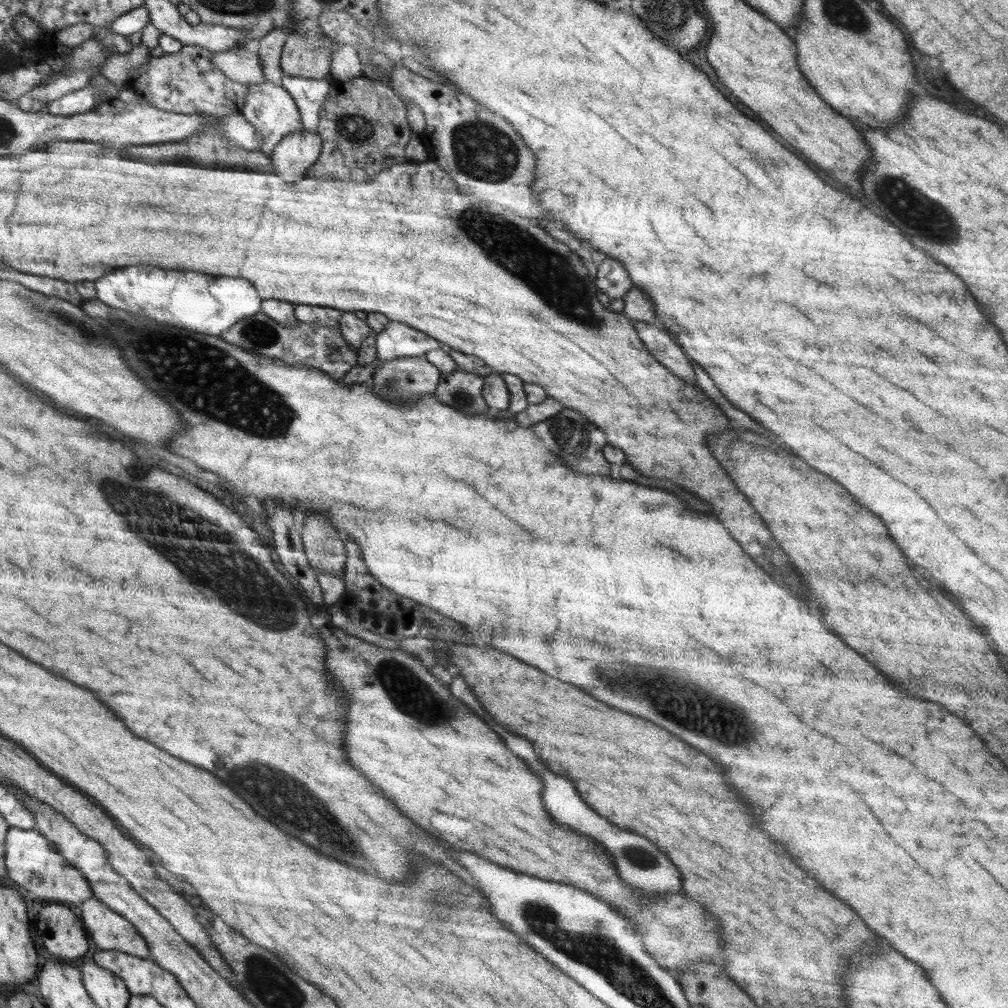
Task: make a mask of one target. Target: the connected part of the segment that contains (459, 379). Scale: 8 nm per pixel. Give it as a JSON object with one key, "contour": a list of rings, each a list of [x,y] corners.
{"contour":[[[464,371],[441,373],[434,395],[440,402],[464,414],[491,414],[493,411],[482,396],[484,381],[485,377]]]}

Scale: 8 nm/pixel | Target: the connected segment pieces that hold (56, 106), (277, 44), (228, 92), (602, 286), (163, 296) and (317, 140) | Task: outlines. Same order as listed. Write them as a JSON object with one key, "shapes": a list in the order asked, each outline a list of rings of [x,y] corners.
{"shapes":[[[[88,84],[80,90],[66,93],[58,100],[49,101],[44,111],[54,115],[70,116],[75,113],[88,112],[104,100],[108,98],[103,96],[103,88]]],[[[278,27],[273,33],[260,38],[258,50],[261,65],[265,74],[266,84],[280,86],[284,72],[281,69],[281,52],[289,37],[284,27]]],[[[183,45],[177,53],[164,53],[160,58],[151,56],[143,66],[137,66],[130,71],[126,86],[157,109],[178,114],[206,112],[218,117],[240,113],[249,91],[248,84],[231,81],[220,69],[217,69],[211,61],[211,51],[198,45]]],[[[601,258],[595,274],[594,285],[597,290],[612,299],[622,298],[633,287],[629,272],[622,262],[610,258]]],[[[130,266],[128,272],[118,270],[114,274],[108,274],[106,278],[100,278],[96,282],[96,298],[112,308],[132,312],[134,316],[216,336],[261,310],[261,295],[252,284],[245,278],[210,278],[196,276],[196,272],[160,270],[154,266]]],[[[301,128],[285,136],[272,151],[272,171],[280,175],[285,182],[302,180],[306,170],[320,156],[322,146],[321,136]]]]}

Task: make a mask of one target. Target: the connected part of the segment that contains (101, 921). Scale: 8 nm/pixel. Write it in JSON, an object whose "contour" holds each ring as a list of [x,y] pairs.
{"contour":[[[94,896],[78,906],[78,909],[82,913],[86,930],[90,931],[98,948],[119,950],[150,959],[148,943],[129,919],[115,910],[110,910],[110,907]]]}

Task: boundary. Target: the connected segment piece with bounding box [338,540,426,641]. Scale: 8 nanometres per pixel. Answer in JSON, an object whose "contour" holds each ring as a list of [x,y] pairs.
{"contour":[[[344,540],[346,564],[342,577],[345,580],[345,591],[339,598],[338,604],[352,618],[352,624],[362,626],[370,632],[375,632],[384,638],[401,641],[415,637],[426,618],[420,611],[420,603],[408,597],[392,592],[369,573],[366,564],[362,562],[362,552],[356,542]]]}

